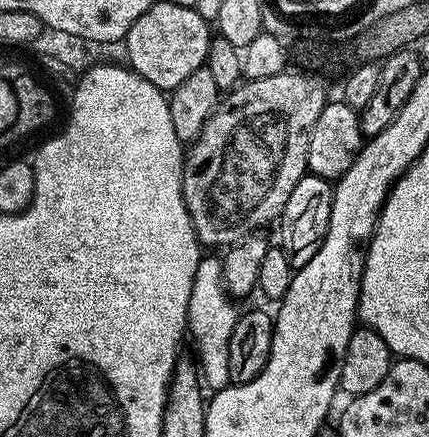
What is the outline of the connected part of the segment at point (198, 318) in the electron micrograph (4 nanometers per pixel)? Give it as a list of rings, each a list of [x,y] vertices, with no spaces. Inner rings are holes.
[[[202,256],[199,267],[195,271],[195,281],[191,283],[191,297],[187,303],[187,333],[193,336],[193,345],[197,348],[195,360],[199,366],[201,380],[210,390],[230,388],[231,367],[227,367],[227,359],[231,355],[231,331],[235,331],[235,323],[239,309],[233,305],[221,282],[221,257]]]

